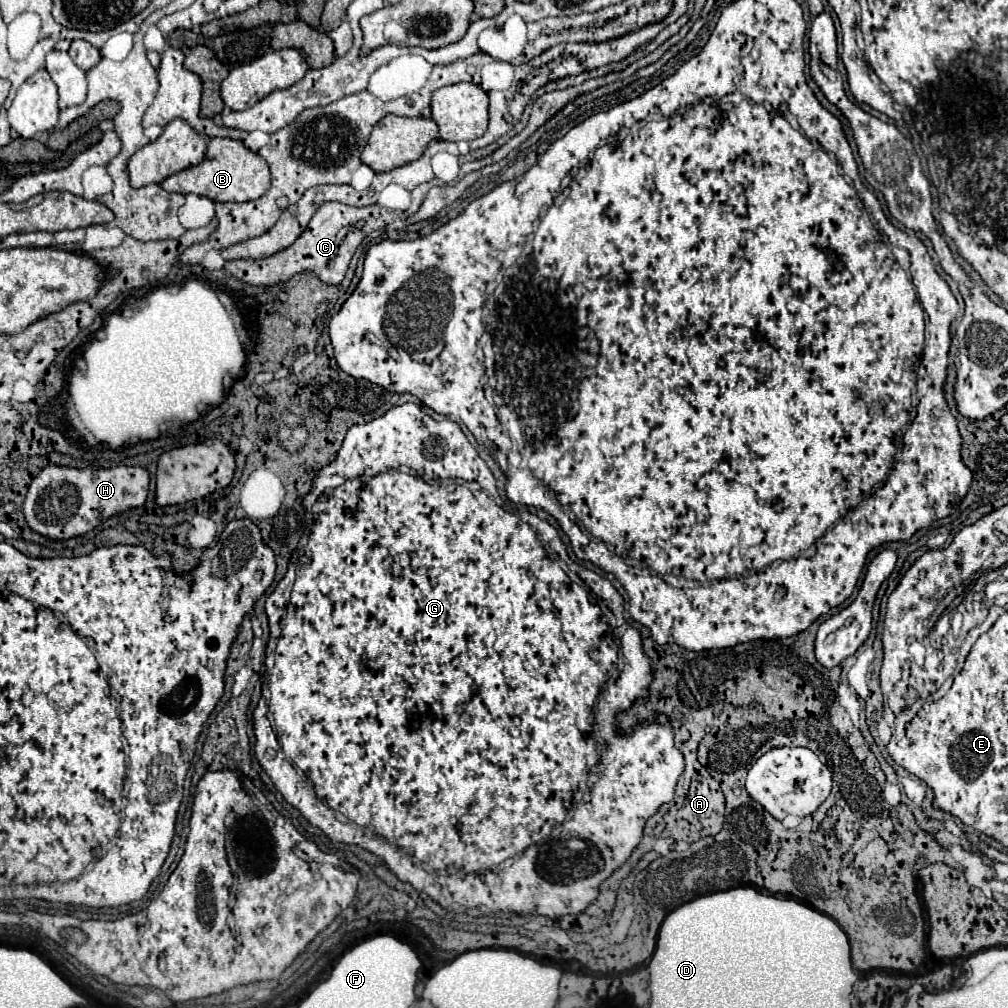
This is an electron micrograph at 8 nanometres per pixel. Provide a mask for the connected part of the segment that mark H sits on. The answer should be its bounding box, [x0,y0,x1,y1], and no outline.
[23,466,149,540]

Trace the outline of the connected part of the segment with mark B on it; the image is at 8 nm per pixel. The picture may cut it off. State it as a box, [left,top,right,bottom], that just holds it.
[161,138,271,202]

